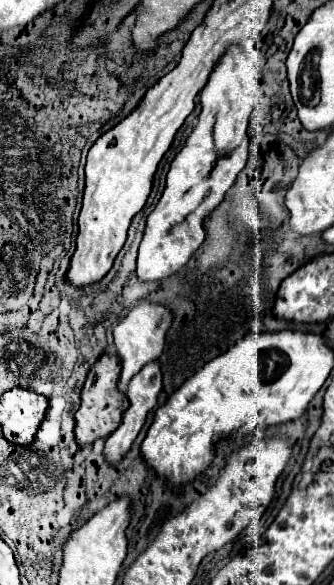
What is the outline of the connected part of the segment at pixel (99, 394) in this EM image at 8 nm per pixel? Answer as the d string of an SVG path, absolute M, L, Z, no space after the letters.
M101 356L99 362L91 368L87 382L83 386L83 392L81 392L81 406L75 414L75 438L81 448L93 446L93 442L99 438L107 438L119 426L121 416L129 406L127 396L121 394L117 388L119 372L121 372L119 360L109 358L109 356Z

